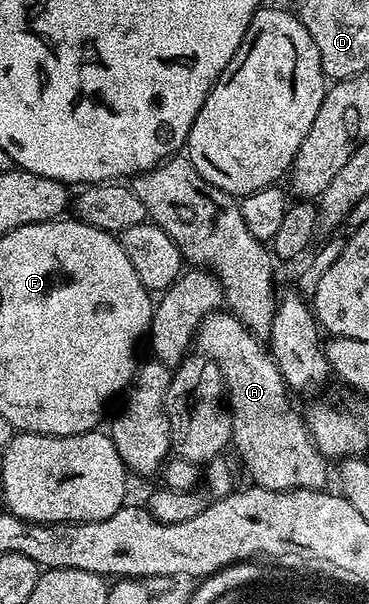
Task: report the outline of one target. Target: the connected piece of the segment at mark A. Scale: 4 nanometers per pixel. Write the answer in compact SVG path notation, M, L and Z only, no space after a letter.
M229 311L207 312L198 323L196 348L207 356L222 375L224 399L232 418L233 447L250 471L255 485L268 490L291 492L294 488L325 489L327 457L318 451L303 413L290 405L292 399L284 378L267 345L254 336Z

